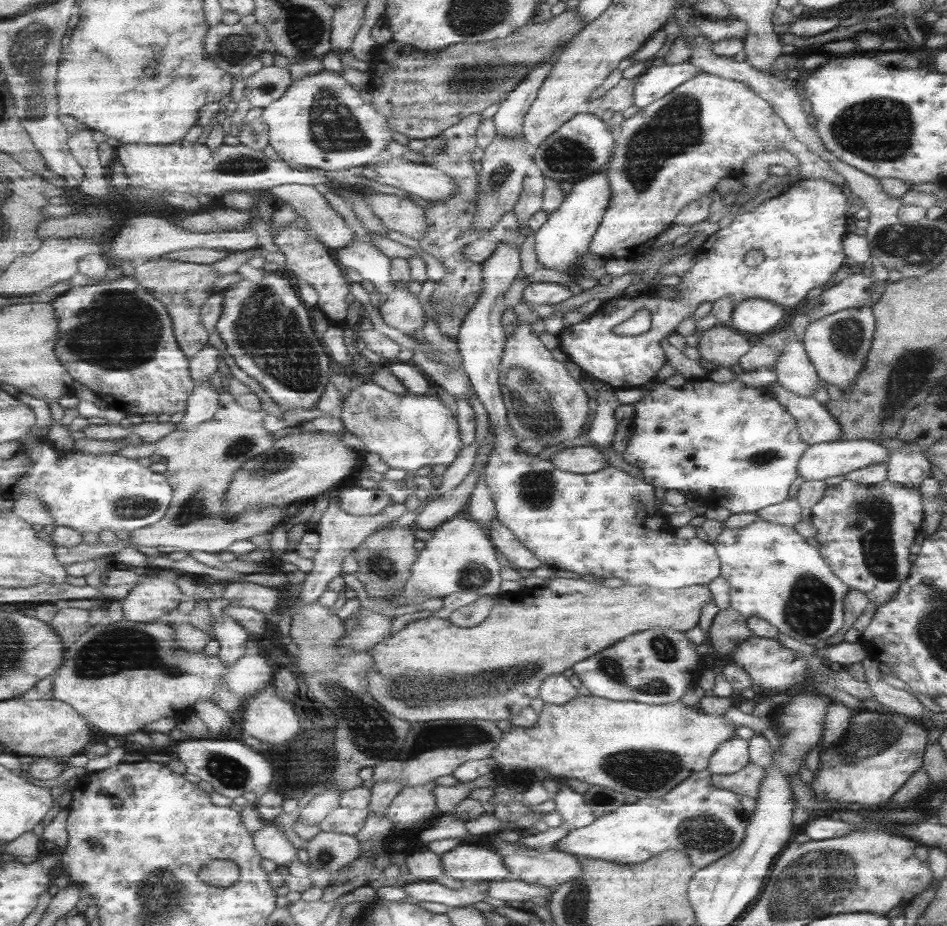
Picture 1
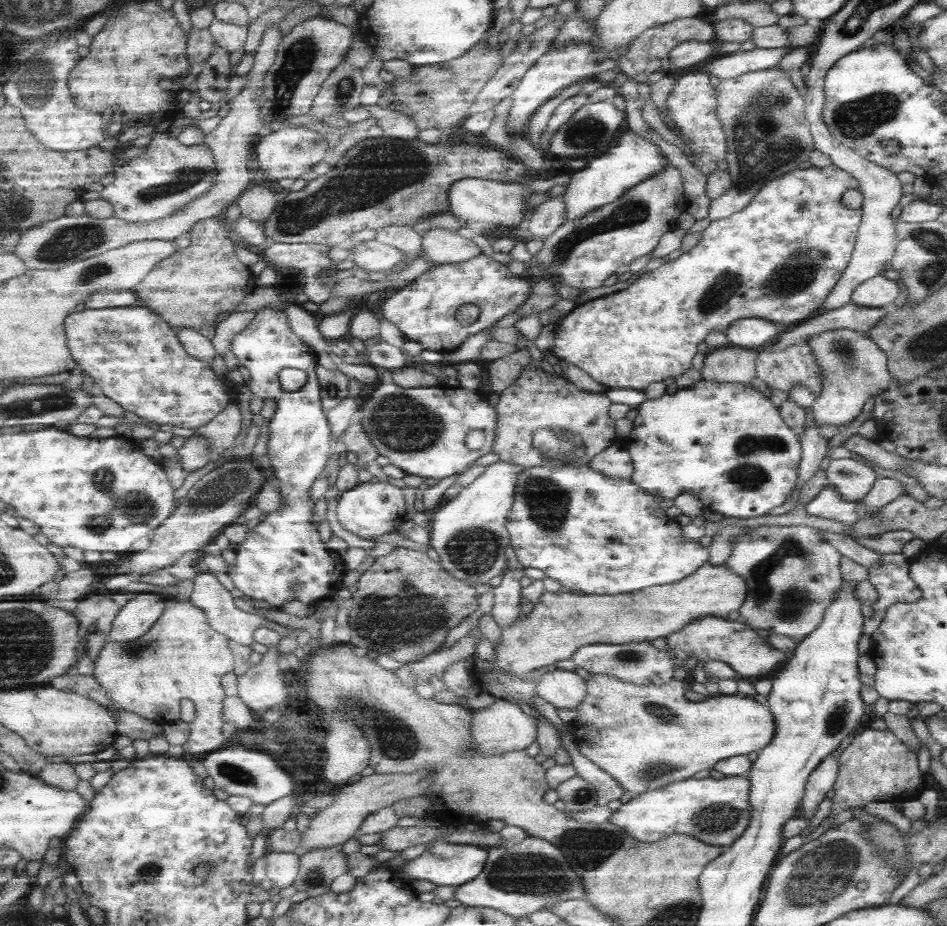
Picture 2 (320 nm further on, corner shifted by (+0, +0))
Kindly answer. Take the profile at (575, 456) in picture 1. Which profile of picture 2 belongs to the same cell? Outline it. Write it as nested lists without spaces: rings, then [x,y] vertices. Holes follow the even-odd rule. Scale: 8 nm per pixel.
[[[611,446],[609,450],[604,450],[598,454],[589,466],[593,470],[615,479],[629,480],[634,473],[634,464],[630,452],[615,446]]]

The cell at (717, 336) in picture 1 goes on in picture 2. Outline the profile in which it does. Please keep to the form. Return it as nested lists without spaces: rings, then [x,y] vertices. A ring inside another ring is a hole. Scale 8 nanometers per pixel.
[[[730,345],[711,350],[704,355],[699,370],[701,380],[707,382],[734,382],[746,384],[755,378],[754,362],[757,353]]]

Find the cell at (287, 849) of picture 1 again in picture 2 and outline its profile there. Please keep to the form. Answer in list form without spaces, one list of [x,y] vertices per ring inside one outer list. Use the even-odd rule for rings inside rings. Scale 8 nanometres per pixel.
[[[271,852],[266,855],[266,877],[272,886],[283,890],[299,876],[300,856],[295,852]]]

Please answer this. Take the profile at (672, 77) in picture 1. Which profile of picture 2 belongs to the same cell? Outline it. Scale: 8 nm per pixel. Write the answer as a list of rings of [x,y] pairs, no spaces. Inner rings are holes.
[[[789,46],[773,49],[757,49],[749,51],[737,51],[734,54],[719,57],[698,68],[701,72],[713,76],[718,80],[725,78],[737,78],[741,74],[757,70],[777,68],[779,61],[790,52]]]

